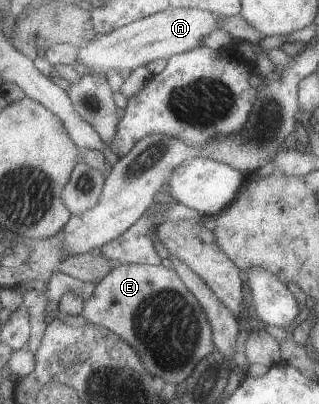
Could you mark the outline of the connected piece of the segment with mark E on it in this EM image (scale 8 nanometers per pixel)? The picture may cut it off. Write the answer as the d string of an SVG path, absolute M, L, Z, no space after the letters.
M123 264L101 280L95 288L95 294L84 305L80 316L96 326L109 328L129 342L141 358L145 358L145 368L153 377L163 378L165 383L181 384L189 380L197 364L216 350L213 328L209 316L197 296L185 285L181 276L171 268L162 265Z

